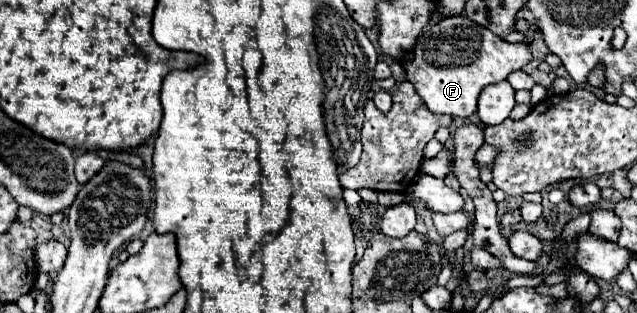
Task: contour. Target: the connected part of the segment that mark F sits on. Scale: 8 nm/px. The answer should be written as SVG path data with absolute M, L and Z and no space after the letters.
M446 16L424 28L414 46L414 60L406 68L406 80L414 84L430 112L472 116L482 88L506 80L508 74L522 70L530 58L532 54L526 44L504 42L466 16Z

